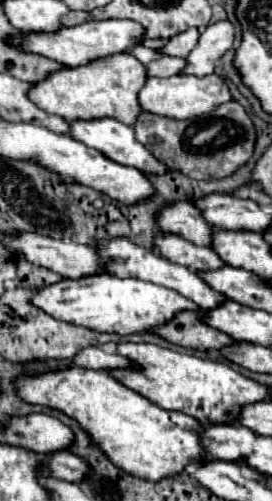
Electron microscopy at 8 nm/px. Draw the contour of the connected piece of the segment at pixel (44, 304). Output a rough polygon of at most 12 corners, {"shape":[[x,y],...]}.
{"shape":[[111,274],[65,278],[33,304],[61,322],[145,334],[195,302]]}

